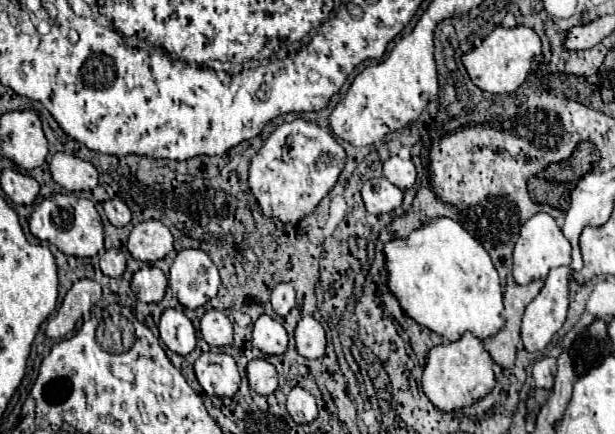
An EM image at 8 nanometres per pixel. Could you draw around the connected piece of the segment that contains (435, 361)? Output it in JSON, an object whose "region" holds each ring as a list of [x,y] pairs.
{"region":[[[463,334],[461,340],[435,346],[429,352],[421,382],[427,398],[437,410],[453,412],[459,408],[467,408],[485,398],[495,388],[493,360],[489,358],[489,352],[483,348],[483,342],[479,338],[473,338],[473,334]]]}

